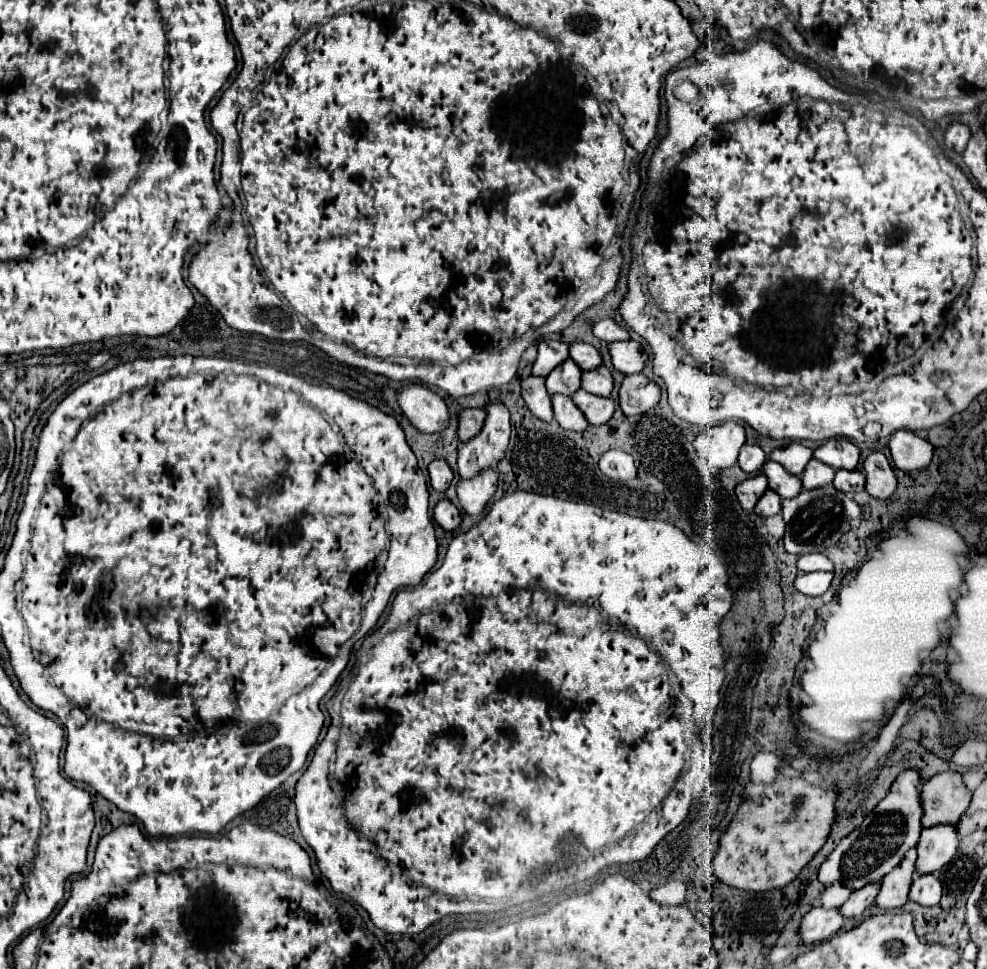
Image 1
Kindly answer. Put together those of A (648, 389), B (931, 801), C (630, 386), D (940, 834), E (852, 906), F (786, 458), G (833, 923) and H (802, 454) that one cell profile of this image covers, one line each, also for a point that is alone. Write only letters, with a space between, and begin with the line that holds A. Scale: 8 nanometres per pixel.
A C
B
D
E
F H
G

